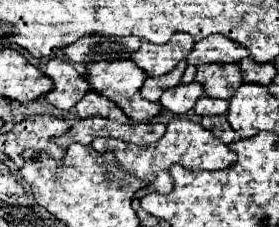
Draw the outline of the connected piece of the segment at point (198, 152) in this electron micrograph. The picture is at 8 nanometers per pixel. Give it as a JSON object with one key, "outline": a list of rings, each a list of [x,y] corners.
{"outline":[[[174,119],[172,123],[168,123],[168,129],[166,129],[166,135],[156,143],[156,147],[146,147],[146,149],[140,149],[132,143],[124,143],[124,141],[118,141],[118,139],[96,139],[92,143],[96,149],[116,149],[114,155],[116,155],[116,161],[118,165],[144,179],[144,181],[150,181],[150,187],[142,189],[136,197],[142,197],[150,191],[156,191],[156,193],[162,193],[162,195],[168,195],[174,187],[174,181],[170,177],[170,167],[174,163],[180,163],[184,165],[186,169],[192,169],[192,171],[202,171],[202,169],[226,169],[230,165],[236,163],[236,153],[226,145],[222,143],[218,137],[214,137],[210,131],[206,131],[200,123],[194,123],[194,121],[188,121],[188,119]]]}

